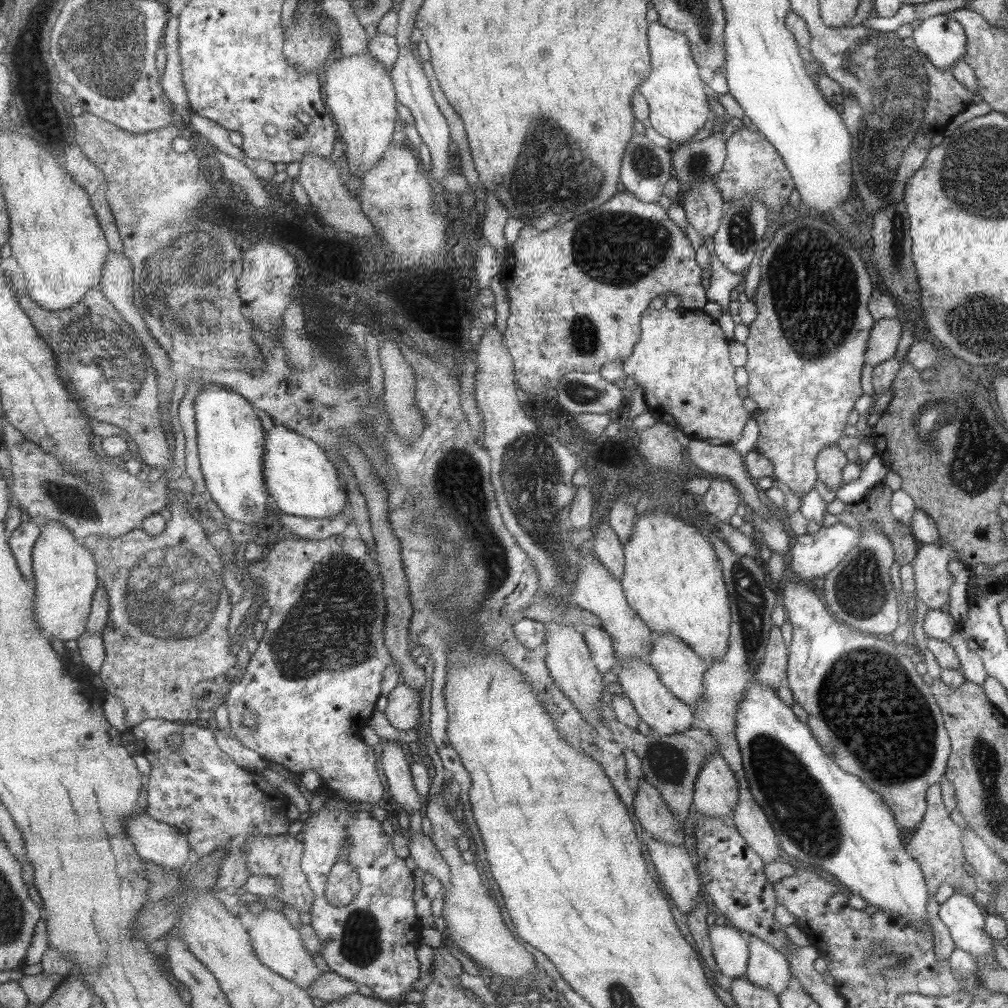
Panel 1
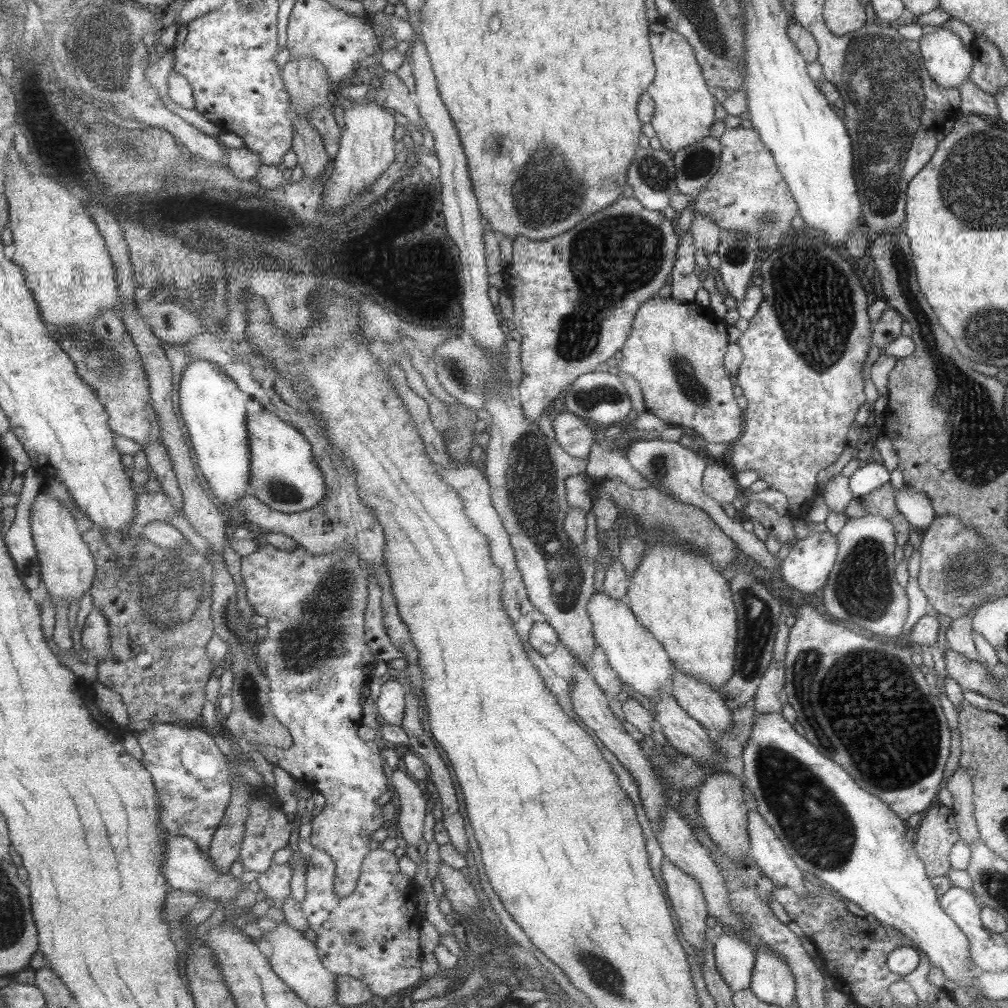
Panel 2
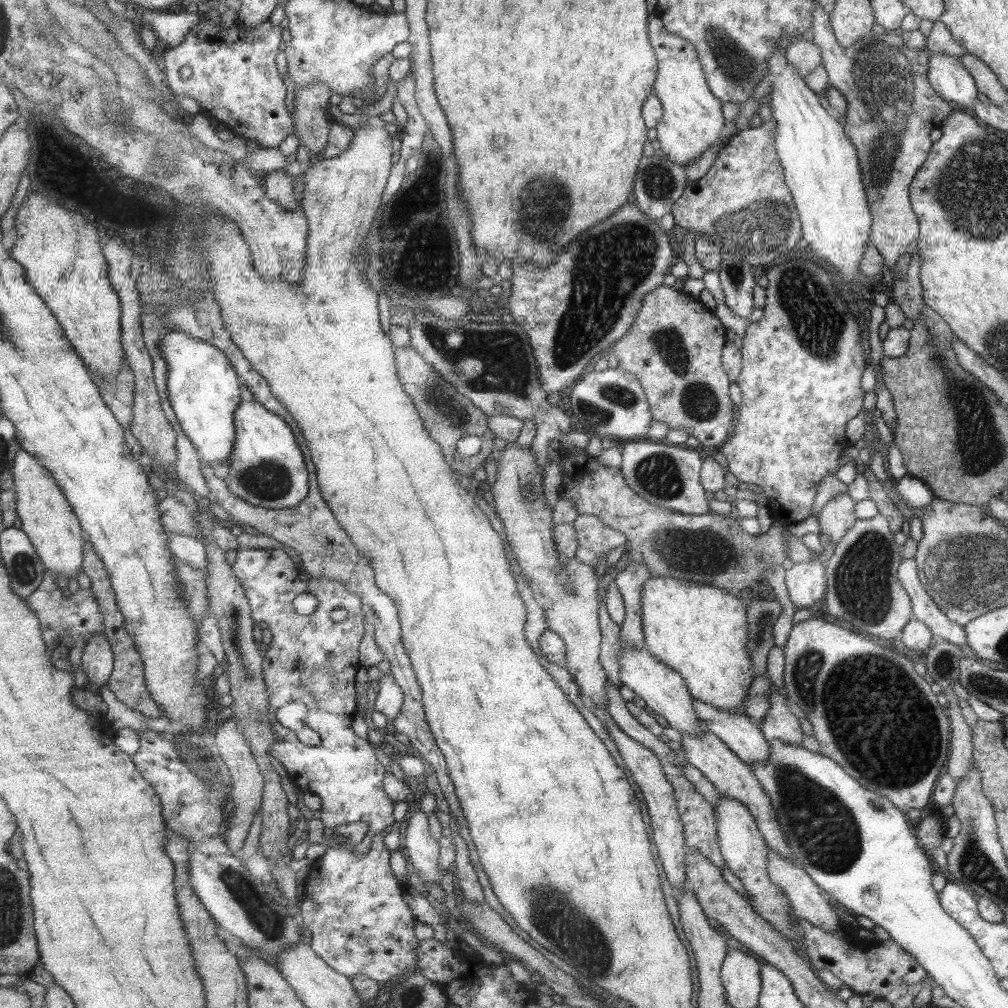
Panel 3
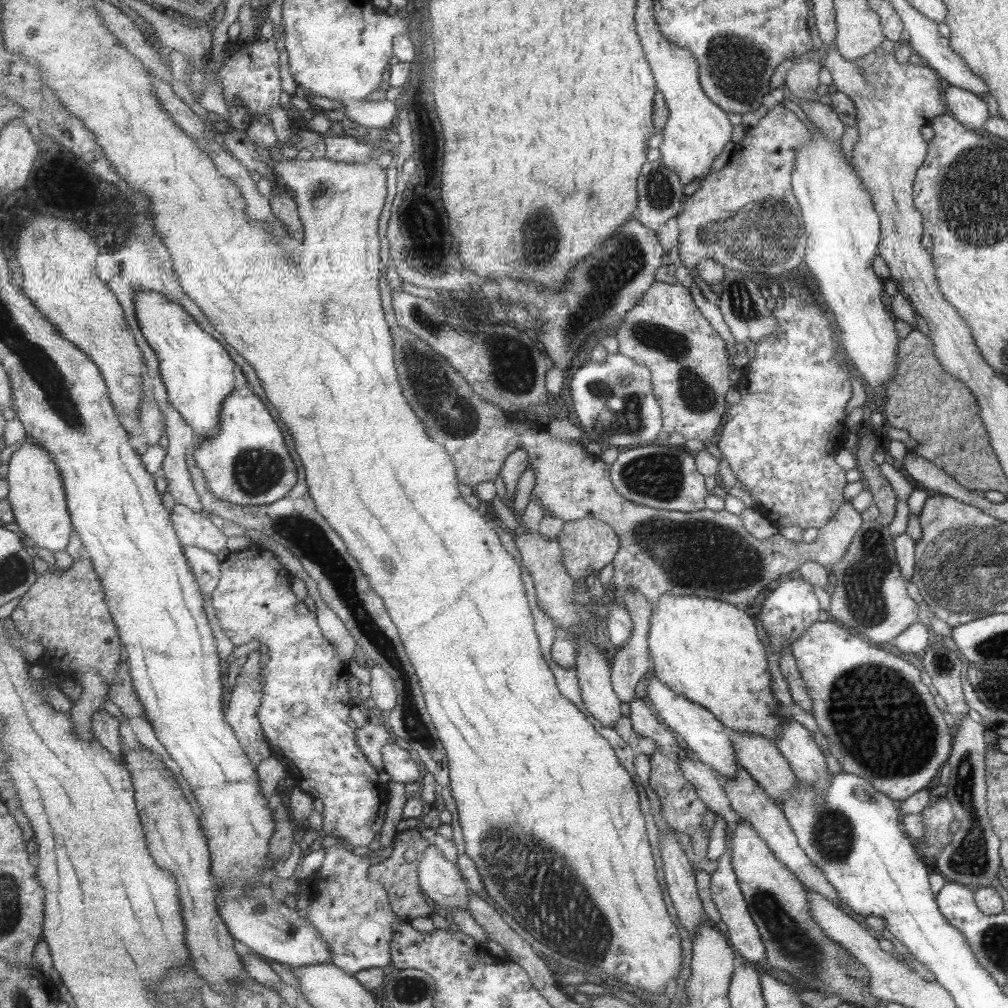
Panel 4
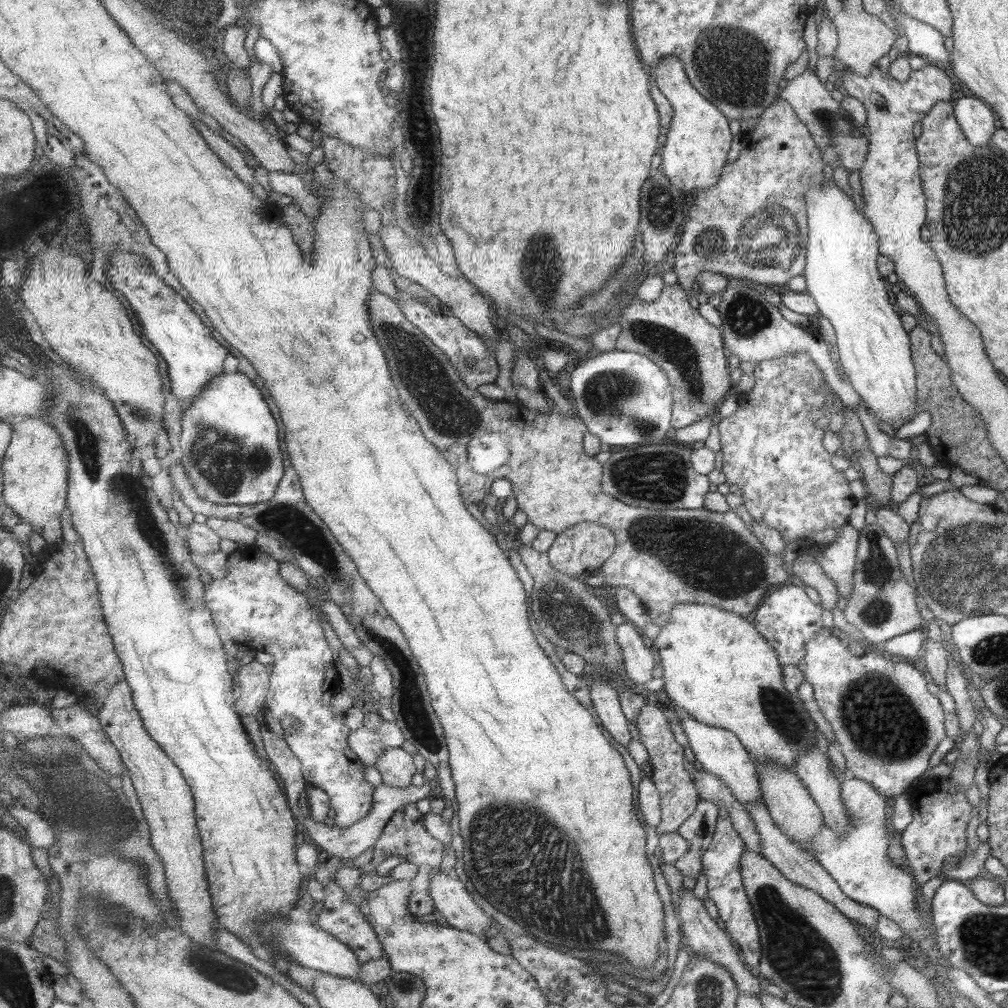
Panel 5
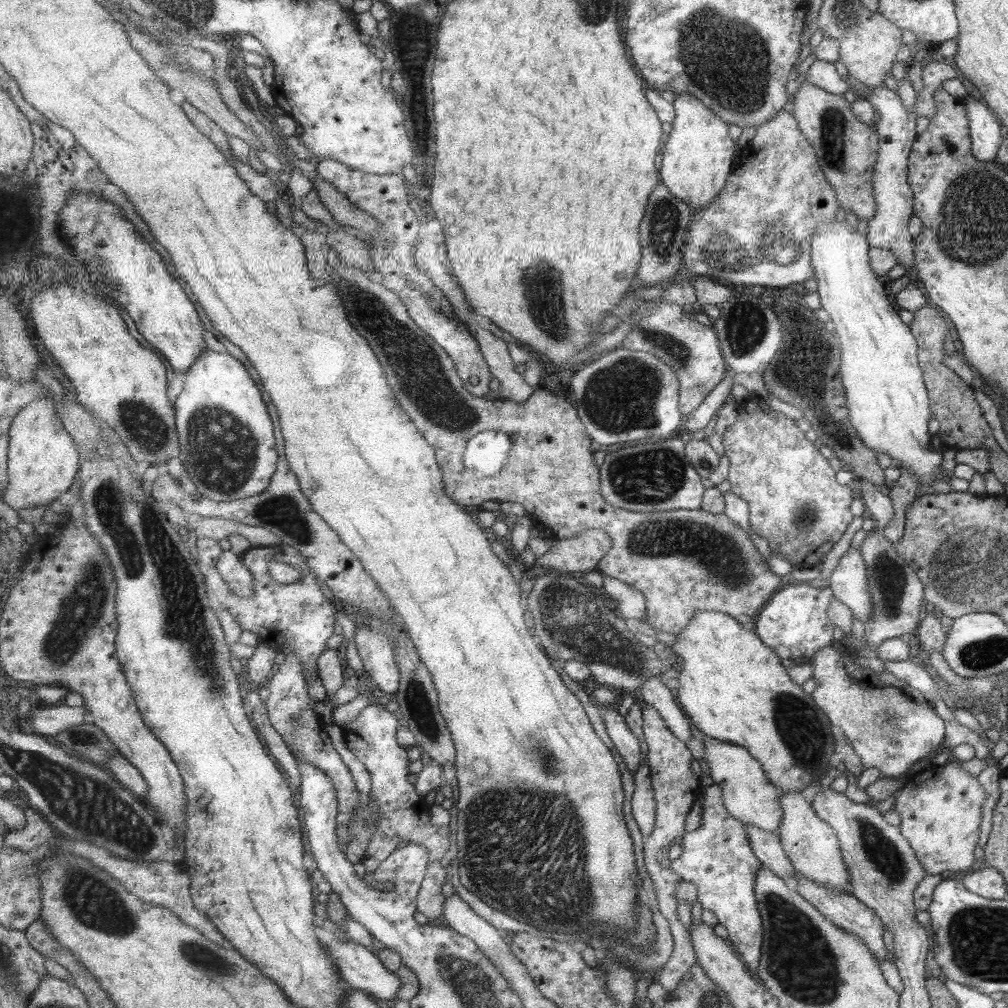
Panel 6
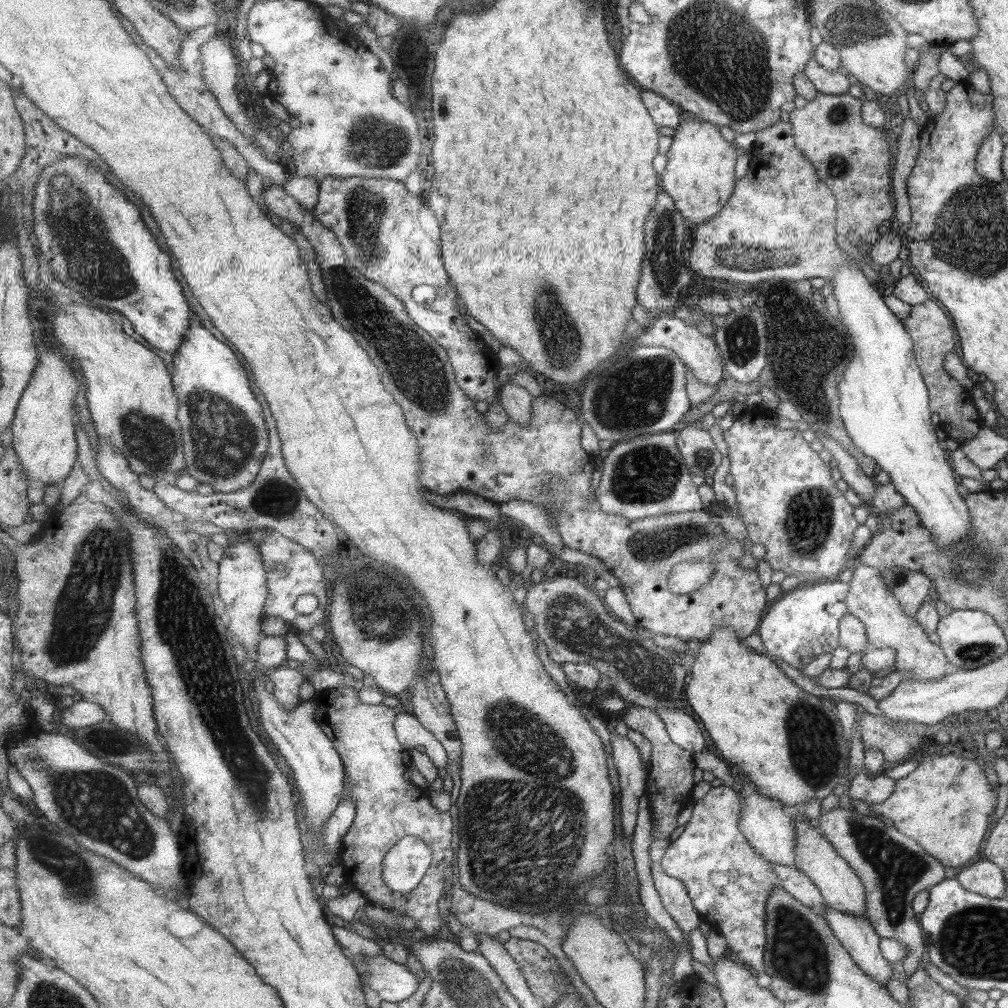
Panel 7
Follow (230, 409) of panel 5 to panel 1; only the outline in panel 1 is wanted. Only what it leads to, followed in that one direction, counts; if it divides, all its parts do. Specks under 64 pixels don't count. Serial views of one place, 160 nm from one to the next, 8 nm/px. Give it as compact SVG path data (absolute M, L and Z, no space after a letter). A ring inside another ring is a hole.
M273 425L266 432L264 471L265 484L278 507L298 517L324 519L340 515L346 509L347 495L329 454L317 441L285 425Z

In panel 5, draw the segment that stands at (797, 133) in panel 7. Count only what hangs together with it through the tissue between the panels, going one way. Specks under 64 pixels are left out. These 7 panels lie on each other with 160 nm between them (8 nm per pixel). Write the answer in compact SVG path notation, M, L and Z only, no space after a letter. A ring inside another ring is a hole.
M805 70L788 80L786 86L781 89L779 97L792 105L797 120L805 125L815 141L824 164L829 164L832 168L843 168L848 173L860 172L868 154L868 140L866 136L851 136L853 126L843 116L840 104L831 97L830 92L825 89L813 71Z

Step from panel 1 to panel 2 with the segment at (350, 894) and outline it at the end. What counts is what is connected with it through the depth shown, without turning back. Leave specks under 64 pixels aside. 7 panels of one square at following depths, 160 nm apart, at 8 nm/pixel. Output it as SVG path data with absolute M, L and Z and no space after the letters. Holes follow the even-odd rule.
M265 543L253 554L241 558L241 576L248 603L256 614L267 619L268 633L258 643L257 660L270 682L271 706L293 741L289 748L260 746L259 750L273 766L284 768L302 787L313 788L325 798L324 809L312 819L310 842L333 857L338 897L348 897L359 884L363 862L379 846L370 840L371 834L385 824L383 808L377 800L391 790L380 746L374 741L361 740L357 734L363 720L361 692L365 682L373 678L377 664L365 640L367 572L360 558L348 550L315 556L304 546L297 545L294 551L286 552Z

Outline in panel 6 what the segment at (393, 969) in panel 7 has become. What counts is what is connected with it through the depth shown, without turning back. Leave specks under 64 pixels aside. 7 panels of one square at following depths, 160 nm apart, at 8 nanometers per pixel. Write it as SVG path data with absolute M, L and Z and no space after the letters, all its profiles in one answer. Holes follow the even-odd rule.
M341 940L323 946L351 988L365 990L381 1000L398 998L404 982L380 959L377 952L371 952L353 941Z

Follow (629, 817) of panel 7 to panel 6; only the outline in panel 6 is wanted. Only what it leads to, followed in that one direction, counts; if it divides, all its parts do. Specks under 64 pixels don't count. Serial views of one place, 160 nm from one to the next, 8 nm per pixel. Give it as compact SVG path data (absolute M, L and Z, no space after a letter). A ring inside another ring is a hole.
M606 707L603 713L604 722L610 738L617 746L622 761L635 774L636 778L639 767L642 765L641 742L639 742L637 736L633 735L632 730L629 729L628 723L626 722L626 717L621 716L616 707Z

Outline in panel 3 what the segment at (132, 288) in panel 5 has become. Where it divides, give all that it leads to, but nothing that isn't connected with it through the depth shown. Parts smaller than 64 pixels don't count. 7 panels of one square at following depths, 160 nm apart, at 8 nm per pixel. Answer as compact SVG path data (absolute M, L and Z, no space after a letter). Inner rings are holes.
M171 330L160 349L168 364L169 398L183 430L199 448L201 459L228 466L236 441L235 415L242 403L236 368L226 352L179 330Z

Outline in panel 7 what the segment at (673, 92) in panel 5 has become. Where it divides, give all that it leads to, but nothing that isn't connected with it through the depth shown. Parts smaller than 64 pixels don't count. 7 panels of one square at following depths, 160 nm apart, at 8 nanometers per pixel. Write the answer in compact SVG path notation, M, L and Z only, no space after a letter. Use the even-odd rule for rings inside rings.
M680 111L680 123L671 137L672 142L666 152L666 167L661 175L662 193L667 194L676 205L677 213L685 218L692 227L705 223L709 219L719 215L725 203L732 196L735 178L733 178L733 166L735 166L735 147L730 142L725 142L711 123L695 117L692 113Z

